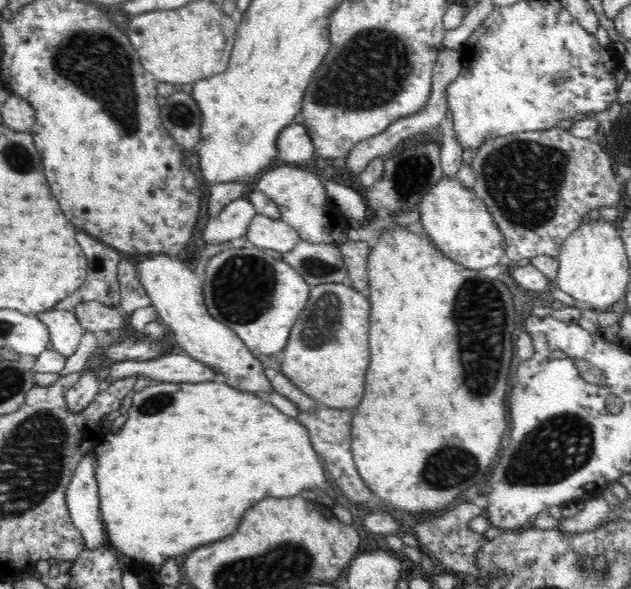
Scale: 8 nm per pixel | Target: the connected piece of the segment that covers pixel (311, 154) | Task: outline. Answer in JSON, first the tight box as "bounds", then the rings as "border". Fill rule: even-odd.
{"bounds":[276,123,318,166],"border":[[[290,123],[288,127],[284,127],[276,139],[276,144],[281,163],[290,162],[305,166],[318,158],[316,146],[304,124]]]}

